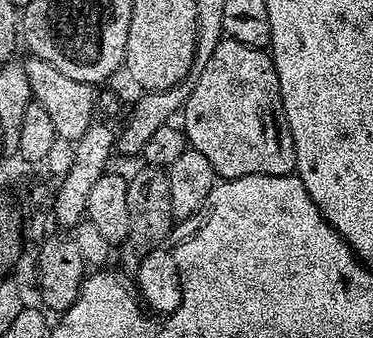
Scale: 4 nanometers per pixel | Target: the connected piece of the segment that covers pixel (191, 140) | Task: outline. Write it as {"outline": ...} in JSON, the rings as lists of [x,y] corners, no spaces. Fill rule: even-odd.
{"outline":[[[223,39],[217,50],[213,50],[213,58],[209,58],[205,70],[201,70],[193,94],[189,94],[181,109],[182,116],[181,127],[187,135],[188,145],[209,158],[216,177],[232,180],[246,176],[289,176],[295,172],[293,134],[287,125],[275,62],[264,49]]]}

